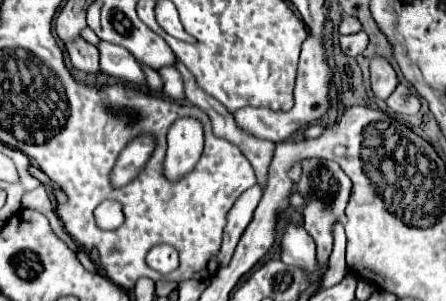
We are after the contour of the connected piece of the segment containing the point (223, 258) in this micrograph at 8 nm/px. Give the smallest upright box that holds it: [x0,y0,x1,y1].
[218,185,263,267]

